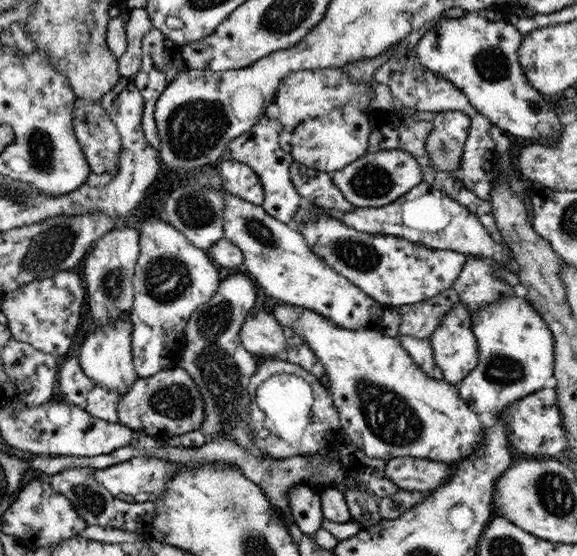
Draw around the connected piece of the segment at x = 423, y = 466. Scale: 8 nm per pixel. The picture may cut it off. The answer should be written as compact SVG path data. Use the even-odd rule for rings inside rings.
M396 457L386 462L383 470L398 490L431 492L452 473L449 465L414 457Z

